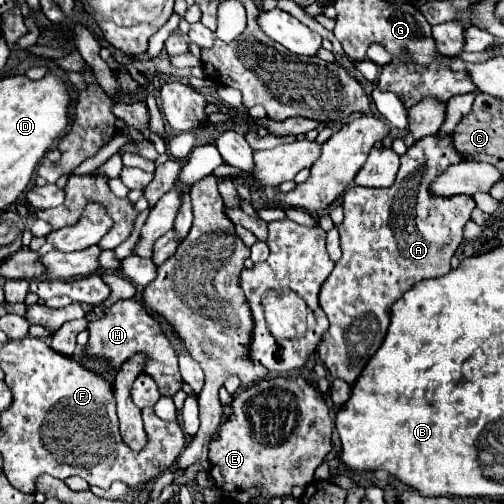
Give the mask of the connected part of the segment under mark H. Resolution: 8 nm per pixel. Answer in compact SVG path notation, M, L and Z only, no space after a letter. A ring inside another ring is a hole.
M130 298L130 300L118 300L114 302L106 316L100 318L98 322L92 322L88 326L90 330L90 342L88 348L84 350L84 354L100 360L106 358L110 362L110 366L116 370L122 362L126 362L132 354L146 354L146 374L150 374L162 396L174 396L180 390L182 378L180 378L180 370L178 370L178 356L170 344L170 340L162 334L160 324L144 310L142 302Z

